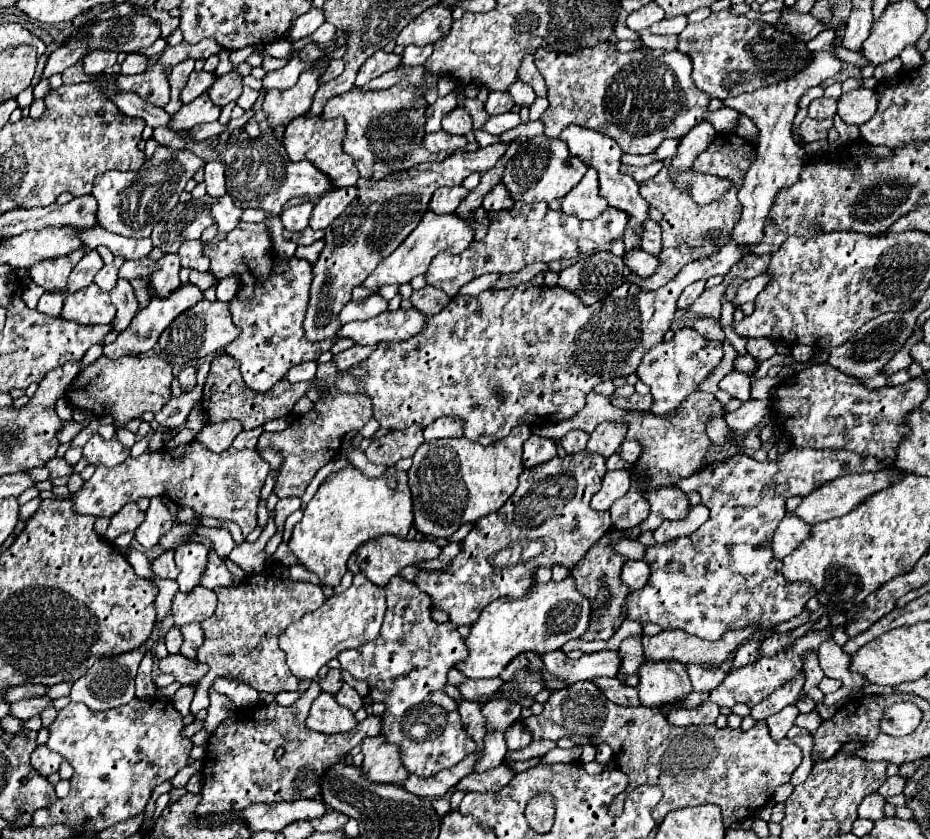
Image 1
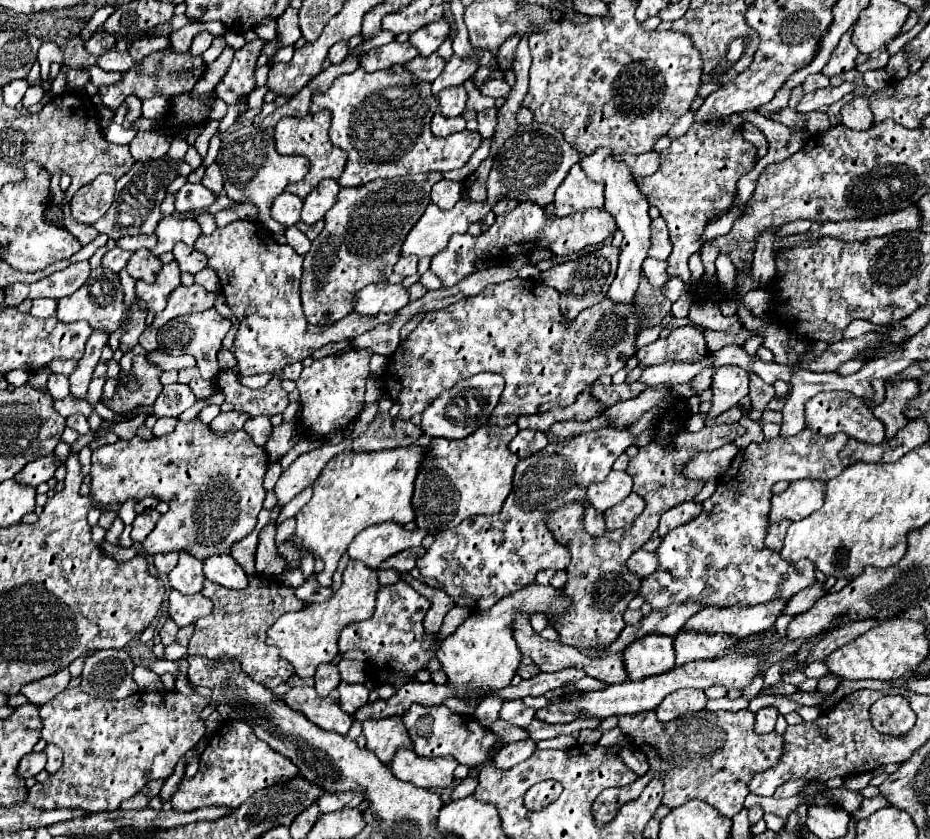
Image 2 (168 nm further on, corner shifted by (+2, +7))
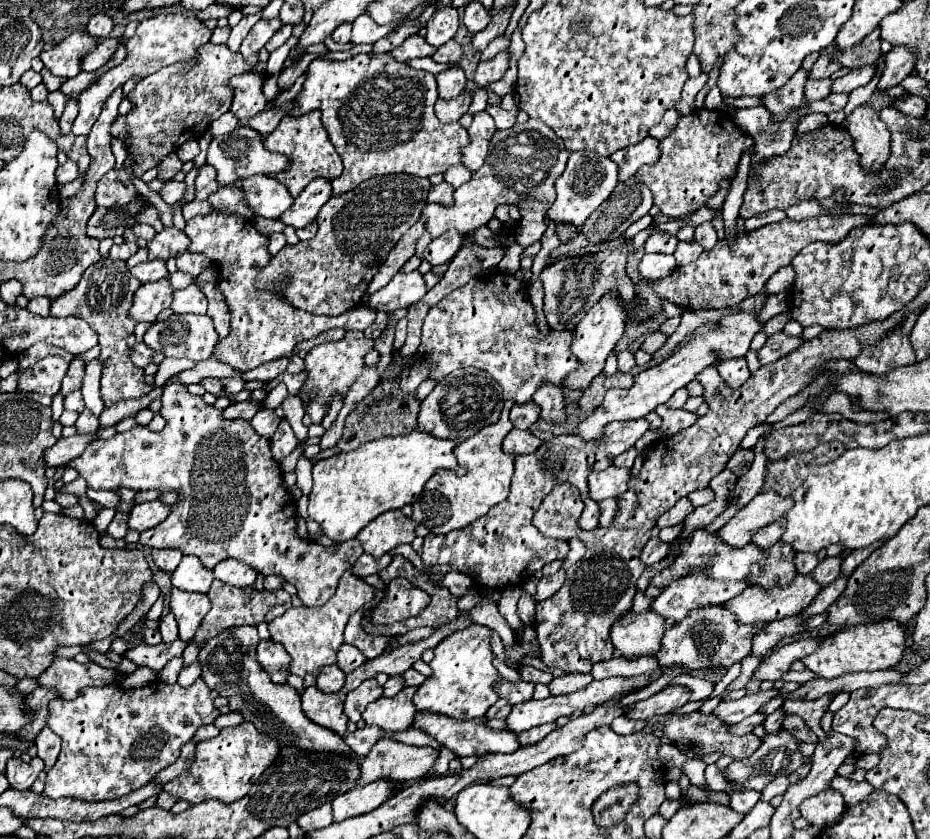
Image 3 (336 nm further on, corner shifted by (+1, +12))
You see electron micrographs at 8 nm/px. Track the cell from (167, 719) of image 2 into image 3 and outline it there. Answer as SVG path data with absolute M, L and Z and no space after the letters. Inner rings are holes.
M197 679L189 687L181 687L177 683L169 685L163 681L155 681L143 689L121 689L121 687L99 687L99 689L83 689L83 693L75 701L53 699L49 705L49 719L47 725L61 737L63 747L59 753L57 763L47 773L45 779L45 797L59 799L59 797L73 797L81 801L105 801L127 795L151 781L161 769L171 765L181 747L195 735L201 725L213 723L221 711L213 705L213 699L219 693L209 689L205 681ZM133 747L157 747L159 755L153 759L133 759Z

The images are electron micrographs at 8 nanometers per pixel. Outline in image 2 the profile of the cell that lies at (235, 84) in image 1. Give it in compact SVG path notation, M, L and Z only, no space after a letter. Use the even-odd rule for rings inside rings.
M258 38L254 42L248 42L244 48L236 50L228 72L214 88L216 96L222 98L226 104L234 104L238 98L248 96L254 90L254 64L262 46L264 40Z

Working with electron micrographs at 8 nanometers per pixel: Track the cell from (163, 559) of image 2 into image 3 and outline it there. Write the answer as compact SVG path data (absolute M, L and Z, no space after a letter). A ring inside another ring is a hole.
M153 549L151 557L153 557L155 565L157 565L161 571L173 573L173 571L177 569L177 565L179 565L183 553L177 551L177 549Z

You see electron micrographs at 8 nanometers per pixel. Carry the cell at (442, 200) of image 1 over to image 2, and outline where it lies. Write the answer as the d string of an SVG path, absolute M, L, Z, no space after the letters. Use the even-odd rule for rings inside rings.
M440 180L438 184L432 186L432 202L444 210L452 208L460 198L462 198L462 188L458 182L450 180Z

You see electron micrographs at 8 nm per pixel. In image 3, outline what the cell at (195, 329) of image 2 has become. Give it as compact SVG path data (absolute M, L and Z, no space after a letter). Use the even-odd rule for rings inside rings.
M171 315L167 321L153 323L145 333L145 345L165 353L167 357L187 357L191 361L205 361L211 357L219 335L207 315Z

